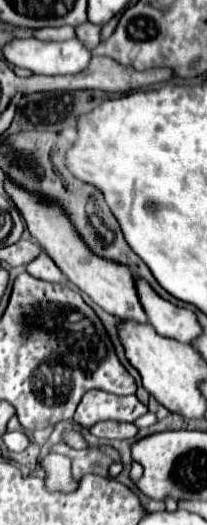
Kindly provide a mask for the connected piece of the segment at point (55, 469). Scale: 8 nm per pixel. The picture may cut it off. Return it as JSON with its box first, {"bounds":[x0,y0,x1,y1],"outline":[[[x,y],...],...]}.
{"bounds":[39,453,75,489],"outline":[[[50,453],[39,461],[40,466],[47,471],[47,485],[51,489],[73,489],[75,481],[71,479],[71,461],[65,455]]]}

